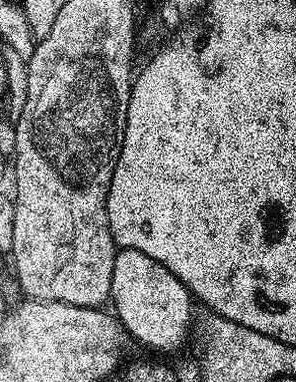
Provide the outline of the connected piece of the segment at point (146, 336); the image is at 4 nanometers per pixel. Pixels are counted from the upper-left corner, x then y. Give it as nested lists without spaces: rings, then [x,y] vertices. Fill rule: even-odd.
[[[126,251],[114,254],[110,301],[114,316],[129,336],[162,353],[174,353],[185,343],[190,333],[190,316],[196,308],[188,287],[184,287],[172,271],[155,261],[132,259]]]

